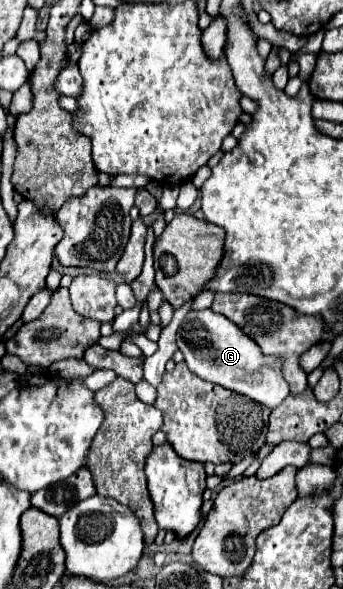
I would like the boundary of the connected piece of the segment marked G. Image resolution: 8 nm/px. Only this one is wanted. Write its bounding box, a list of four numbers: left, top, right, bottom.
[177,310,289,408]

